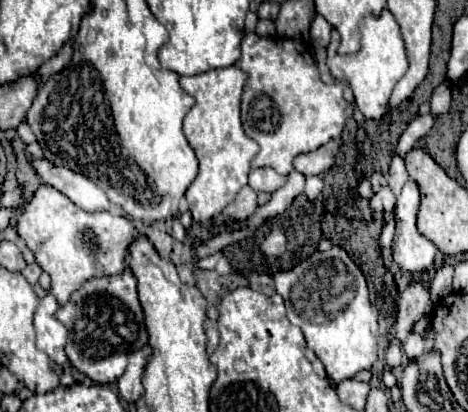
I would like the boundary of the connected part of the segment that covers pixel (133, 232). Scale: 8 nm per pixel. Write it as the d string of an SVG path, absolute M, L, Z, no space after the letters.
M42 185L32 201L24 207L16 223L18 235L34 253L38 265L50 275L50 293L64 305L82 283L98 275L120 275L128 269L128 247L140 237L132 221L122 215L86 213L78 209L66 195L50 185Z

